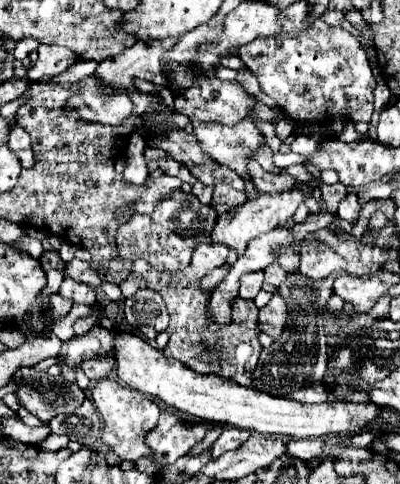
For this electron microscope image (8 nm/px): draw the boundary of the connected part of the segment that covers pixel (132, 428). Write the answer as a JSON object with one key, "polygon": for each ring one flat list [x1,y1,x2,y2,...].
{"polygon":[[101,380,93,388,93,402,95,402,97,410,101,412,101,416,105,420,103,434,101,434,103,444,111,446,113,452,126,461,135,461,137,458,145,456,145,454,151,454,145,444,144,437,145,432,151,430,157,422,159,406,153,400,139,394,137,390,121,386,115,380]]}

